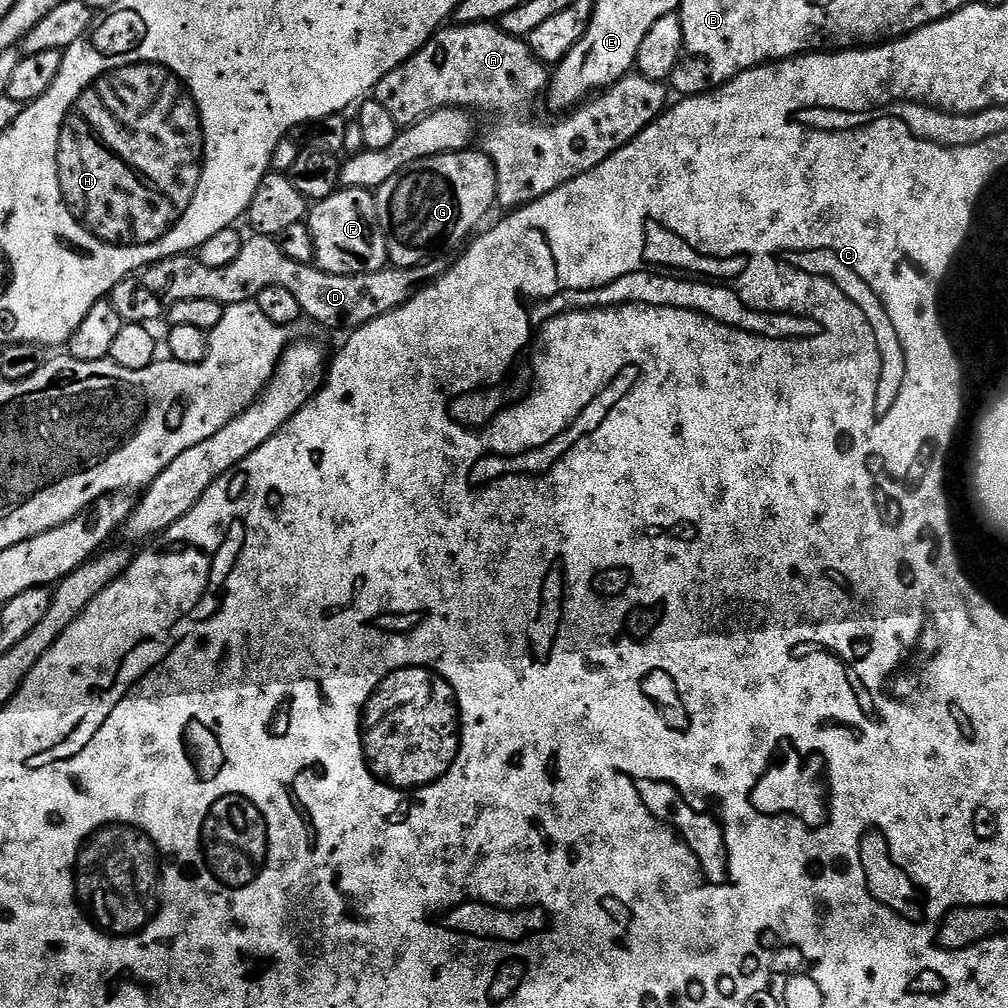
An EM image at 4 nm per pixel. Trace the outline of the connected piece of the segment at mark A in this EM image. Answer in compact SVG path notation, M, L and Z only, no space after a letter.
M492 22L448 27L441 27L410 59L383 76L376 83L374 98L386 106L386 111L394 117L396 127L400 130L416 124L423 116L437 112L440 108L481 112L484 115L482 151L496 167L496 199L504 210L515 210L525 204L532 204L575 176L594 170L594 166L606 162L606 158L631 142L643 128L649 128L669 107L669 89L661 81L629 74L614 81L587 102L573 107L569 116L560 116L556 121L535 120L532 117L532 103L539 98L543 88L545 91L549 87L550 72L544 61L532 52L527 39L511 36Z

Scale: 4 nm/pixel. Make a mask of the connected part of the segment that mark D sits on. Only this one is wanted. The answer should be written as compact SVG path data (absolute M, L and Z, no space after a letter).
M259 234L251 238L245 239L242 254L238 254L230 266L202 266L200 259L192 254L169 256L166 260L150 264L143 271L134 272L118 282L110 293L110 303L127 323L144 324L159 316L161 319L169 308L190 298L210 298L225 306L241 304L247 300L255 301L259 292L274 284L290 290L290 294L298 298L298 306L305 317L309 316L328 328L355 330L391 308L404 304L421 286L435 280L446 268L440 258L432 258L412 268L385 266L366 274L330 274L316 267L315 263L303 264L295 260L290 253L284 252L279 239Z

